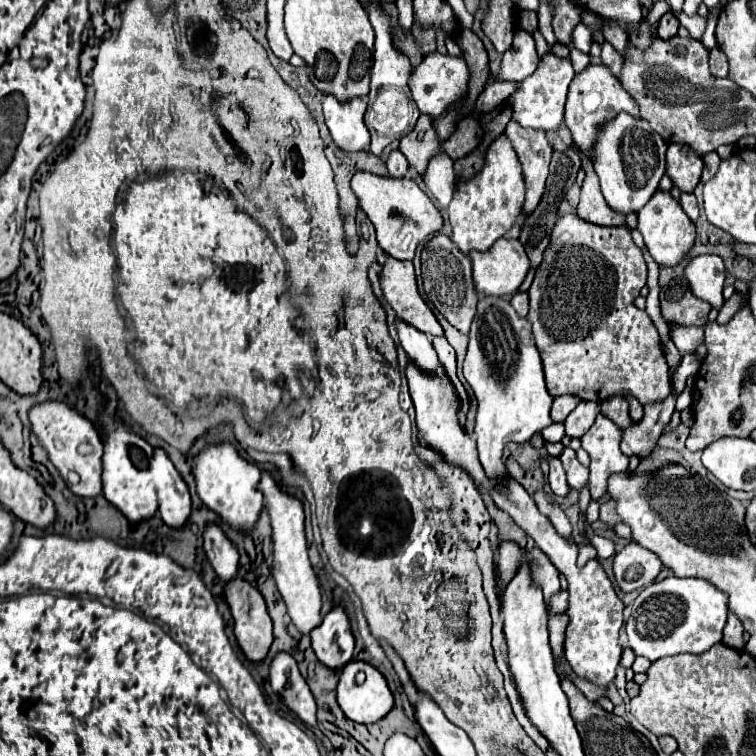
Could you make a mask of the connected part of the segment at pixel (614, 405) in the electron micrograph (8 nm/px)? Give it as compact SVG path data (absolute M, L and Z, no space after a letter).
M611 396L601 404L601 414L605 414L609 420L613 420L621 430L631 426L629 418L629 404L623 396Z

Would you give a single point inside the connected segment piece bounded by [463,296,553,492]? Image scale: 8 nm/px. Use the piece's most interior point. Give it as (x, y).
(502, 365)

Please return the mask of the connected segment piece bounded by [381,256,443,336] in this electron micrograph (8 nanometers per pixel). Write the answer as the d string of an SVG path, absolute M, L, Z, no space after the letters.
M385 256L383 272L381 272L381 288L397 312L397 316L429 336L443 336L443 328L437 322L431 308L423 302L417 292L417 280L411 262L399 262L395 258Z

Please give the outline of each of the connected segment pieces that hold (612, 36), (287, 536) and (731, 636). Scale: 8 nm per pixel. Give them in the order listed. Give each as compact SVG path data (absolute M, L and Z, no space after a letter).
M603 26L603 36L607 42L611 42L617 52L625 58L625 46L627 46L627 32L623 32L621 28L613 28L613 26Z
M263 472L261 490L265 494L265 502L267 502L267 510L269 510L271 526L273 526L273 566L271 566L273 580L279 588L279 594L283 596L287 604L291 622L297 626L299 632L309 634L313 628L317 628L323 622L323 614L321 614L319 582L307 556L307 542L305 542L305 530L303 530L303 520L305 520L303 504L297 498L291 498L289 494L285 494L275 484L269 472Z
M729 612L727 616L727 624L723 628L723 644L731 646L731 648L745 648L745 642L743 642L743 626L741 626L741 620Z

